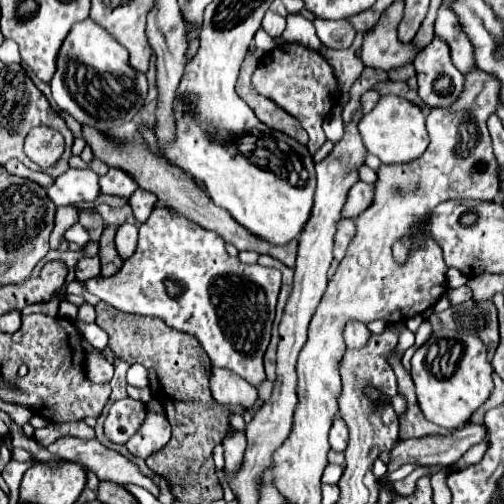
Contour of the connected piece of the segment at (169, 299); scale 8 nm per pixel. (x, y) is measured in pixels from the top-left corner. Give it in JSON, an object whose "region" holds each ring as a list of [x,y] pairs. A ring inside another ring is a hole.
{"region":[[[157,206],[149,220],[139,226],[137,252],[127,258],[121,270],[111,276],[99,276],[85,282],[87,290],[121,312],[135,312],[143,316],[157,316],[167,326],[191,334],[209,354],[213,366],[227,368],[243,376],[255,388],[265,380],[263,356],[271,340],[271,326],[275,320],[275,302],[281,286],[281,272],[263,268],[259,264],[243,264],[225,250],[225,240],[205,228],[199,228],[187,218],[179,218],[165,206]]]}

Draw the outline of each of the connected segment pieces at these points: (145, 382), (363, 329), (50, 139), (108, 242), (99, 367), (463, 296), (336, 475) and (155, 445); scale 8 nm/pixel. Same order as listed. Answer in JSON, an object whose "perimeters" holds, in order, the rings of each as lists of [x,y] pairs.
{"perimeters":[[[[133,364],[127,372],[127,382],[131,386],[137,386],[137,388],[143,388],[143,386],[149,386],[149,378],[147,378],[147,370],[139,364]]],[[[347,322],[345,330],[343,330],[347,348],[361,348],[369,340],[369,336],[371,336],[371,332],[367,330],[367,326],[363,322]]],[[[47,126],[33,128],[25,138],[24,152],[28,153],[28,157],[36,161],[41,169],[53,166],[63,156],[63,150],[63,136]]],[[[107,226],[99,240],[99,258],[101,258],[101,274],[115,274],[117,266],[121,264],[121,258],[115,250],[115,232],[117,226]]],[[[89,354],[89,368],[87,378],[91,382],[109,382],[113,378],[113,366],[99,354]]],[[[467,285],[455,289],[448,289],[448,294],[451,306],[463,303],[472,298],[472,292]]],[[[327,464],[325,472],[323,472],[323,482],[325,484],[337,484],[339,478],[341,478],[341,474],[343,474],[343,466],[339,466],[339,464]]],[[[147,414],[141,428],[125,442],[131,454],[141,454],[149,458],[151,452],[161,450],[171,438],[171,426],[163,414]]]]}

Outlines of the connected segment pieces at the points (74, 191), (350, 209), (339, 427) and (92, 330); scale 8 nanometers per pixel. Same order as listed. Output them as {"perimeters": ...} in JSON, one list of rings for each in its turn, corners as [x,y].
{"perimeters":[[[[69,168],[53,182],[51,188],[47,188],[47,194],[57,206],[71,206],[81,200],[95,200],[99,196],[99,176],[91,168]]],[[[355,182],[347,194],[347,202],[341,210],[343,218],[357,218],[363,210],[367,210],[367,206],[371,206],[373,200],[373,186],[365,184],[365,182]]],[[[337,416],[329,430],[329,444],[333,450],[343,452],[347,448],[347,424]]],[[[75,320],[75,326],[79,328],[81,336],[85,336],[95,348],[103,350],[107,346],[107,332],[103,328],[99,328],[97,324],[87,324],[87,322],[81,322],[81,320]]]]}

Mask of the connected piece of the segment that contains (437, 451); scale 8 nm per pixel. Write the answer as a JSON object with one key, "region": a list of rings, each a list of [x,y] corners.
{"region":[[[467,424],[461,430],[445,436],[400,439],[389,452],[390,461],[386,474],[409,462],[419,466],[453,466],[471,446],[479,444],[483,438],[485,426]]]}

